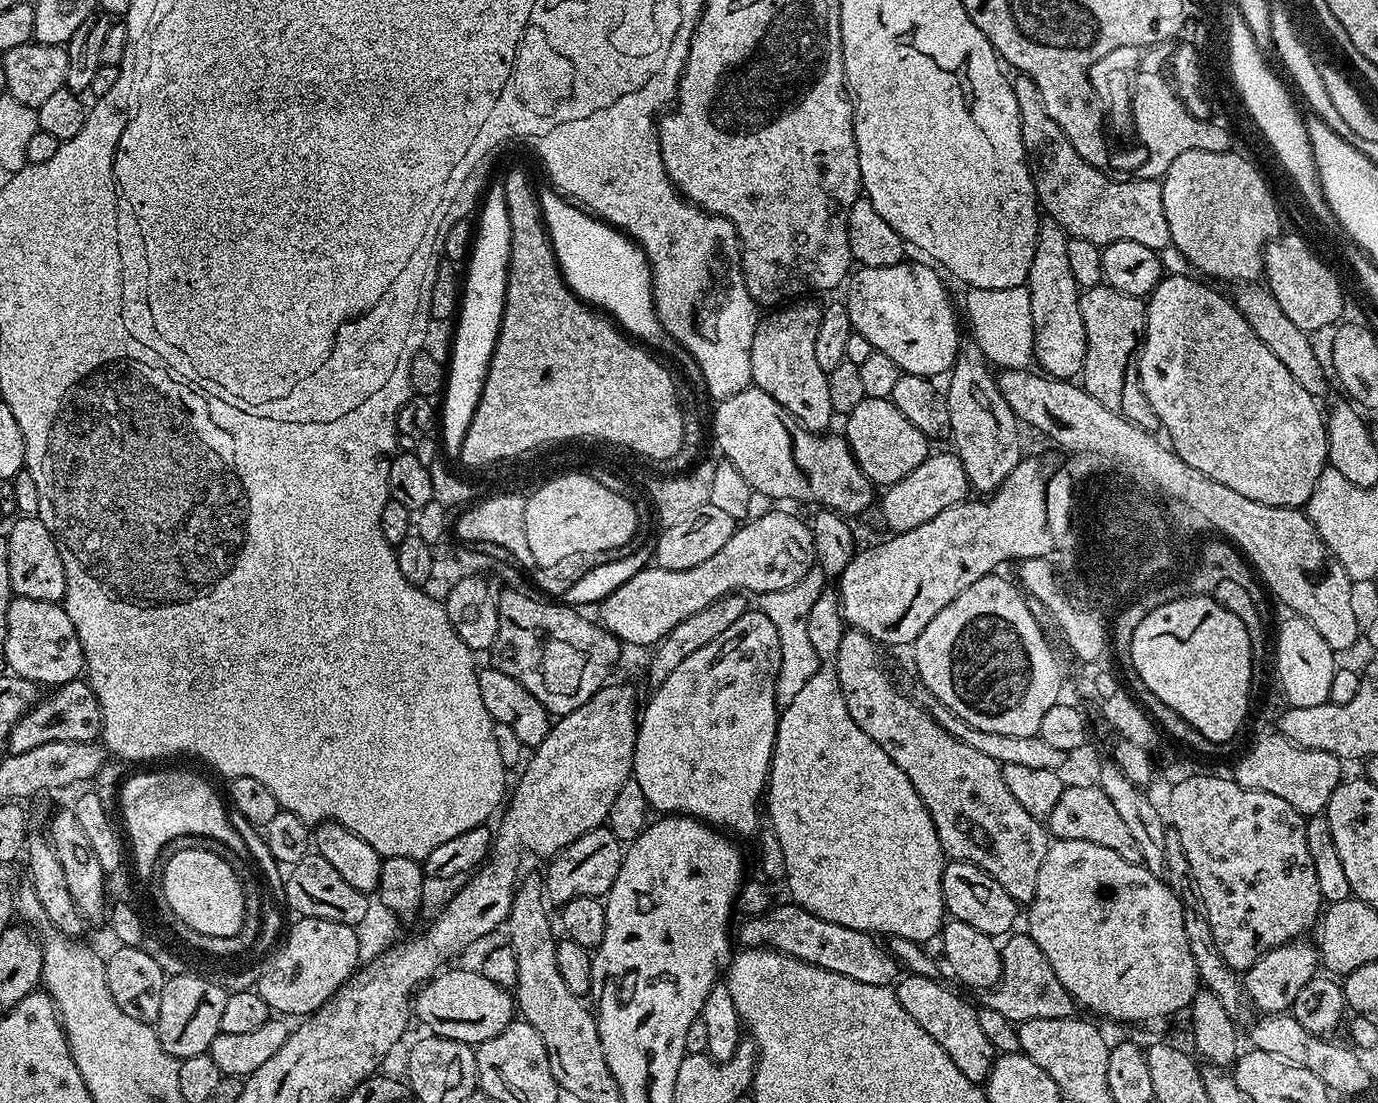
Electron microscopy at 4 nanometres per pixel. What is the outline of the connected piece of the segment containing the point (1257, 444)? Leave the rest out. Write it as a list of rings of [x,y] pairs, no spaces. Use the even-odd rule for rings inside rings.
[[[1165,275],[1159,282],[1152,295],[1147,297],[1146,307],[1148,321],[1144,327],[1144,339],[1138,353],[1140,358],[1140,385],[1154,410],[1160,419],[1160,428],[1168,431],[1170,447],[1186,466],[1194,466],[1194,470],[1202,470],[1206,478],[1214,478],[1214,482],[1222,482],[1222,486],[1230,486],[1237,494],[1245,498],[1254,498],[1254,502],[1262,502],[1266,506],[1278,506],[1279,508],[1303,509],[1307,505],[1310,494],[1314,494],[1314,486],[1318,486],[1318,478],[1323,474],[1328,464],[1328,425],[1325,413],[1320,412],[1317,397],[1311,396],[1306,389],[1298,386],[1294,374],[1274,358],[1274,353],[1250,330],[1246,318],[1236,308],[1231,299],[1228,300],[1220,292],[1215,292],[1203,279],[1192,276]]]

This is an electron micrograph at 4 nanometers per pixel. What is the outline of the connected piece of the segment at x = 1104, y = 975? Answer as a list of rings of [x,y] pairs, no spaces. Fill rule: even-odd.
[[[1053,839],[1046,850],[1046,858],[1042,858],[1042,870],[1038,870],[1038,890],[1032,903],[1027,905],[1026,912],[1028,912],[1026,935],[1034,941],[1038,950],[1042,950],[1042,954],[1046,954],[1046,962],[1050,962],[1054,974],[1058,974],[1058,982],[1062,982],[1064,989],[1072,995],[1081,1009],[1089,1008],[1090,1011],[1097,1012],[1108,1020],[1125,1020],[1128,1024],[1134,1023],[1135,1020],[1156,1020],[1159,1016],[1172,1016],[1183,1008],[1185,1011],[1201,987],[1200,975],[1194,957],[1190,954],[1190,942],[1186,942],[1182,902],[1178,902],[1174,890],[1143,864],[1126,862],[1126,858],[1114,854],[1114,850],[1106,850],[1106,846],[1094,846],[1094,842],[1081,840]]]

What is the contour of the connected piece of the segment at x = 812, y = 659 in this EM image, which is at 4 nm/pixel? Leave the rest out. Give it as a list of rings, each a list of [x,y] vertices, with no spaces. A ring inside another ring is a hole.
[[[814,566],[801,580],[794,582],[794,586],[786,586],[786,590],[768,591],[759,595],[759,611],[764,612],[766,618],[770,618],[770,622],[774,622],[774,627],[778,630],[778,646],[782,646],[782,662],[776,679],[777,709],[790,706],[790,702],[794,702],[794,694],[801,692],[802,686],[806,686],[806,681],[814,678],[814,674],[822,666],[817,651],[809,641],[809,632],[806,628],[810,608],[825,587],[823,570],[819,566]]]

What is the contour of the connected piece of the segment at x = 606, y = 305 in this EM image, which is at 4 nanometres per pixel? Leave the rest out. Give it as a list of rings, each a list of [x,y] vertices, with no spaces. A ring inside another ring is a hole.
[[[541,187],[538,192],[540,212],[564,283],[581,300],[603,310],[625,333],[632,334],[636,312],[652,314],[656,310],[652,301],[652,270],[640,245],[619,228],[604,223],[593,213],[569,202],[559,191],[548,188]]]

